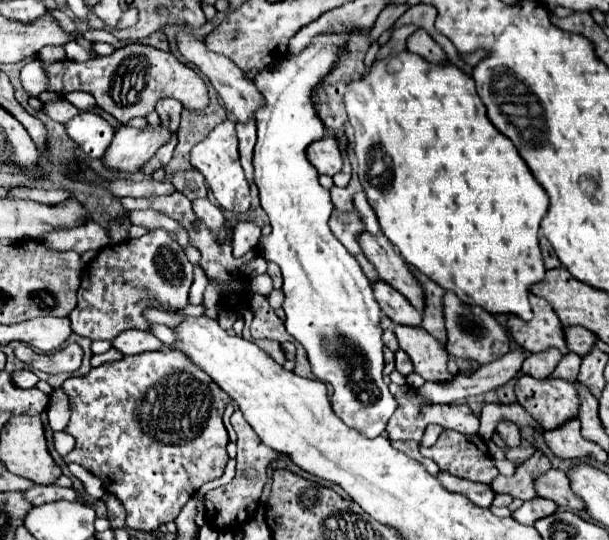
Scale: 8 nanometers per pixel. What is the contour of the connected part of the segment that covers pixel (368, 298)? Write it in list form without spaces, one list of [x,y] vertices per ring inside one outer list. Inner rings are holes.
[[[349,33],[317,35],[301,53],[265,67],[253,79],[265,99],[265,105],[257,111],[253,179],[273,229],[267,237],[261,237],[257,247],[267,261],[275,261],[281,267],[287,333],[305,347],[313,375],[333,385],[333,411],[339,411],[339,417],[349,427],[369,437],[379,437],[397,407],[395,397],[383,383],[381,309],[361,265],[331,233],[327,221],[333,203],[329,191],[319,185],[319,173],[307,161],[307,147],[325,137],[325,125],[317,115],[311,93],[333,71],[339,57],[347,53]],[[345,343],[363,357],[363,379],[359,381],[353,379],[353,367],[341,355]],[[361,399],[375,399],[375,403],[363,403]]]

